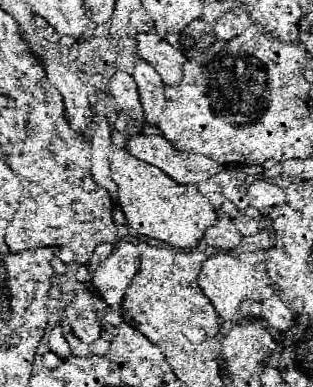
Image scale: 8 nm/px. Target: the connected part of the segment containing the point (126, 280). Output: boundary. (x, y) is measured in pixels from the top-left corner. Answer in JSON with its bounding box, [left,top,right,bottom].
[93,242,139,308]

